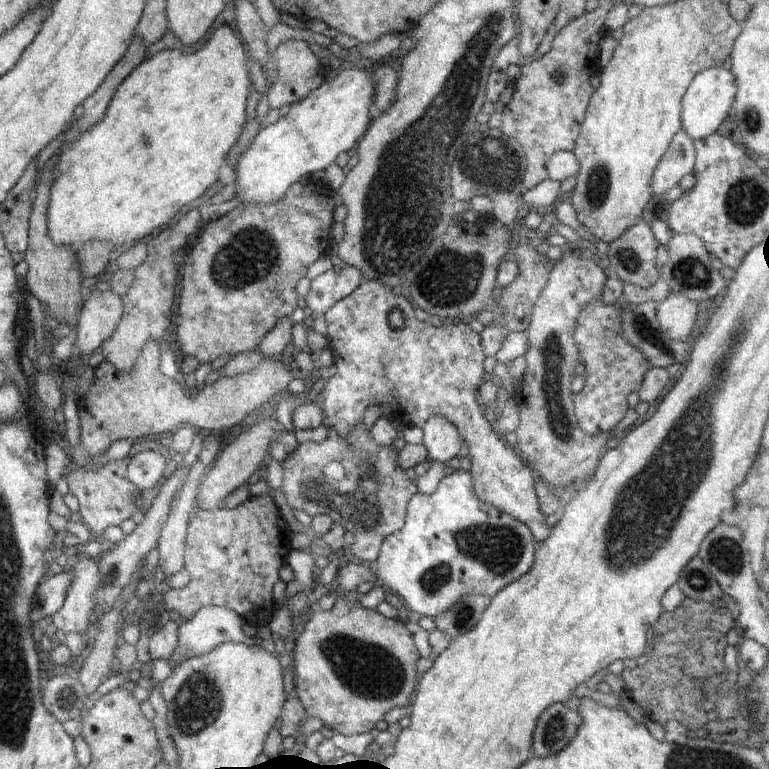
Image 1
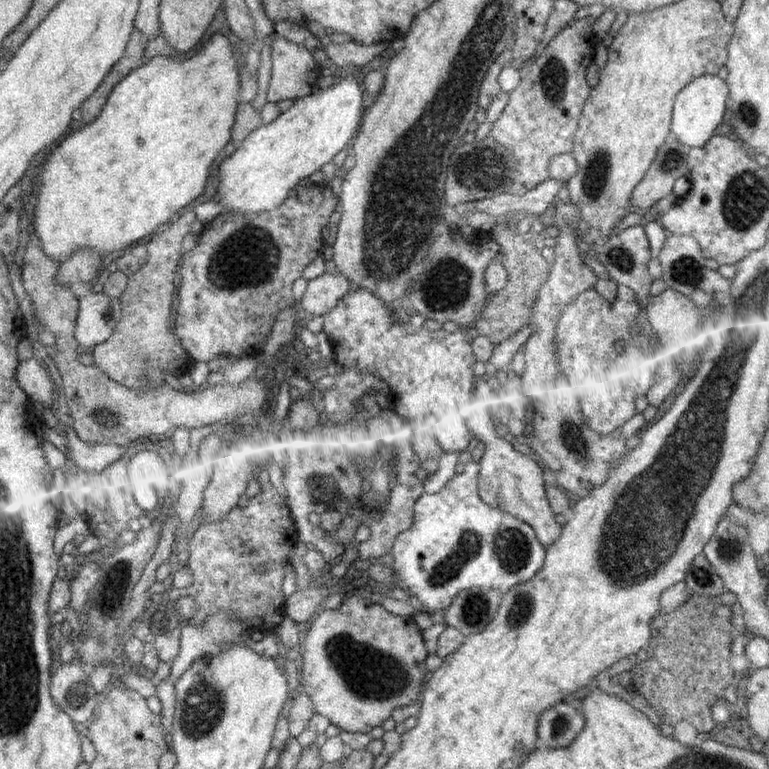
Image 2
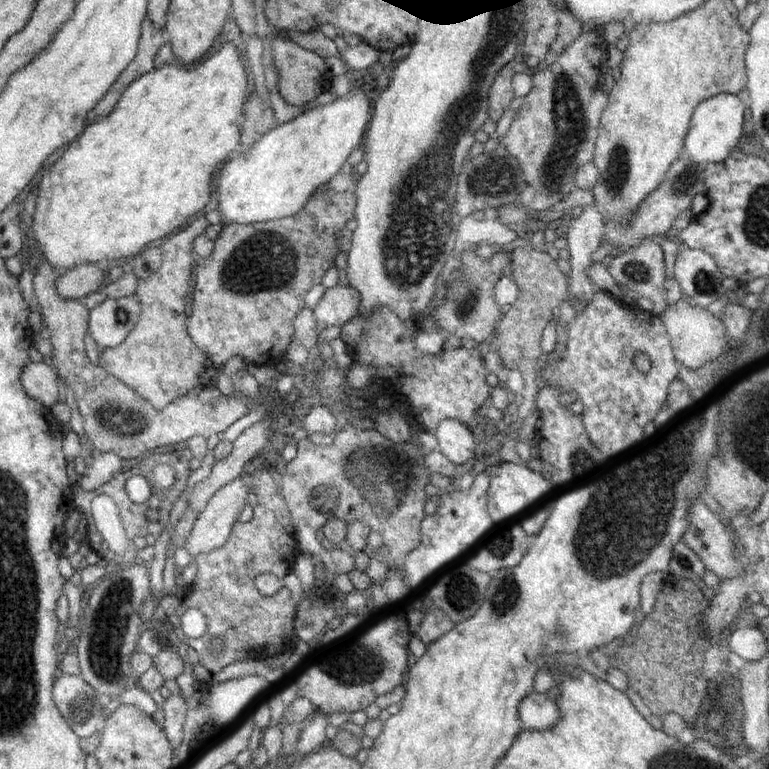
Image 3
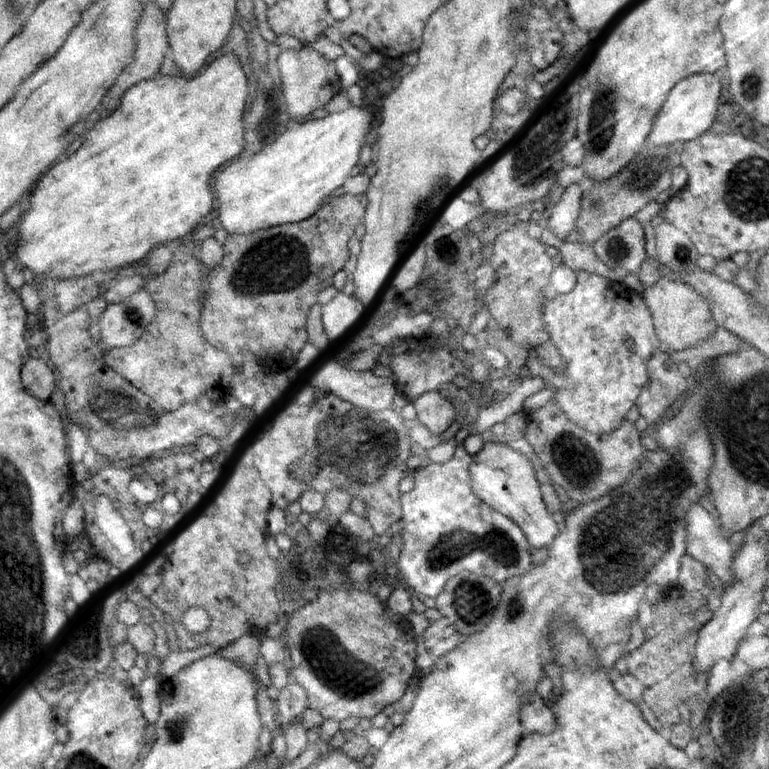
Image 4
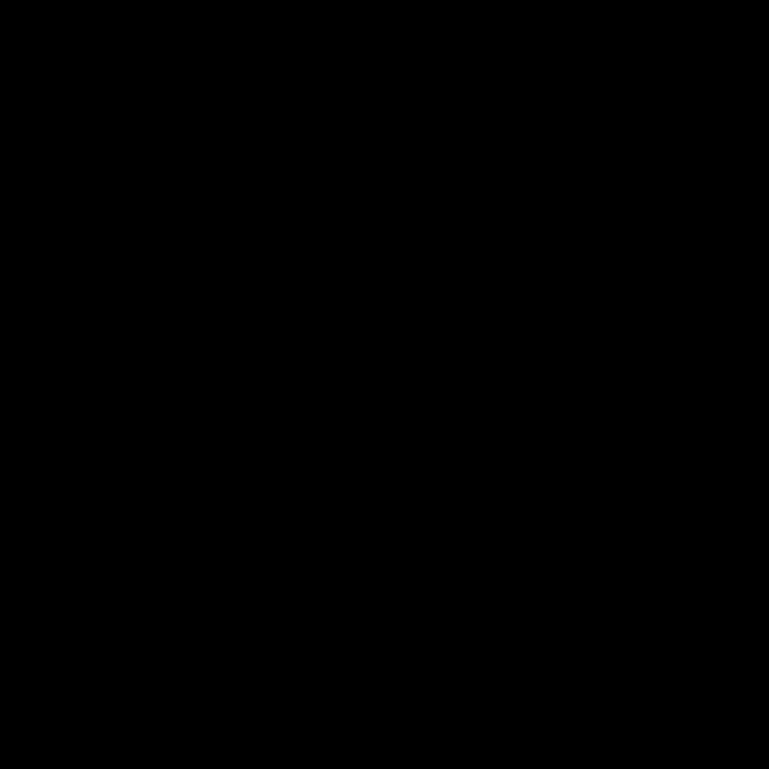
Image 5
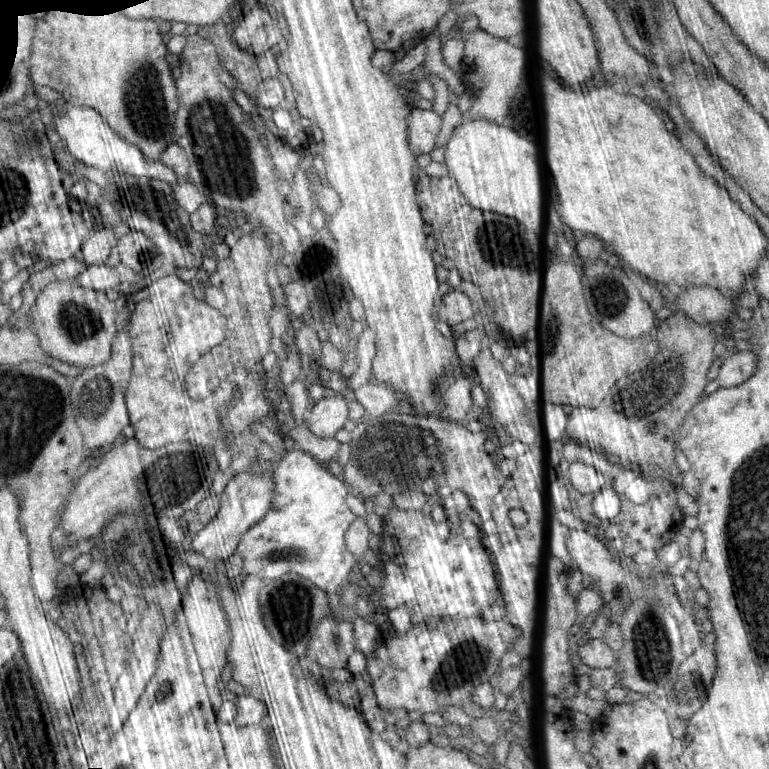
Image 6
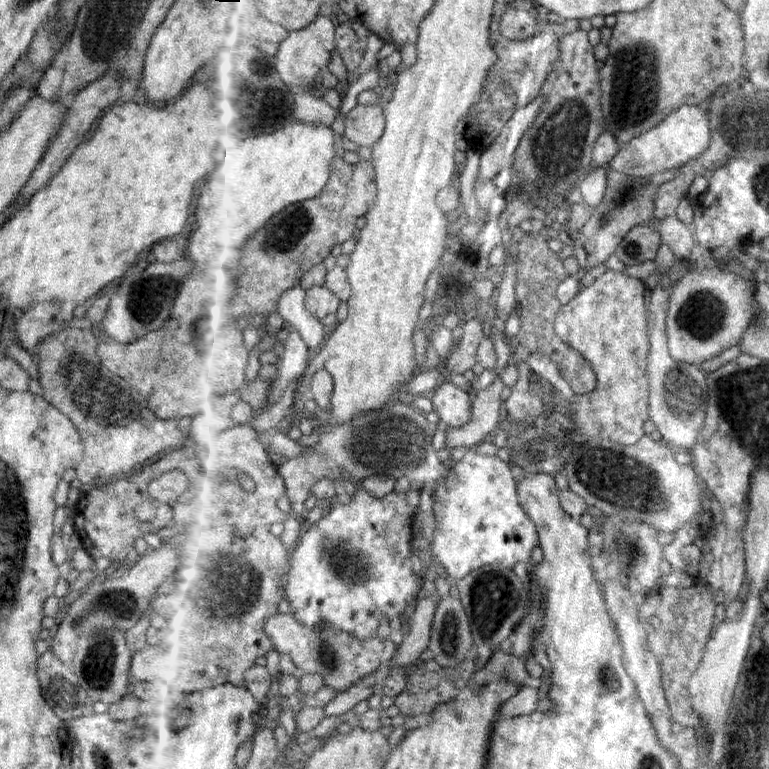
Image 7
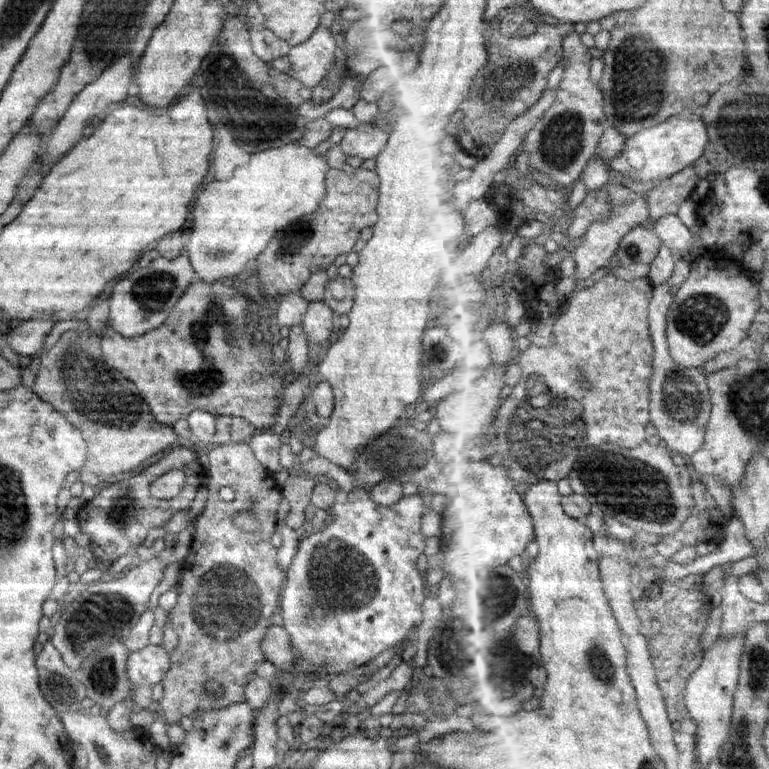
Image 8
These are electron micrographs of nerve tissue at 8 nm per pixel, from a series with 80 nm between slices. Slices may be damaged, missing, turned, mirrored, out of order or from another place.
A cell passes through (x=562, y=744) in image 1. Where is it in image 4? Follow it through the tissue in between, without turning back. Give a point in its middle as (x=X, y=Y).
(x=537, y=715)

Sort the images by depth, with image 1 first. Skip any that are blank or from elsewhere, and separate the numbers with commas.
1, 2, 3, 4, 6, 7, 8

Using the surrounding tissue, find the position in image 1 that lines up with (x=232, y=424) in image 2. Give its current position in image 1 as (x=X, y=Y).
(x=238, y=422)

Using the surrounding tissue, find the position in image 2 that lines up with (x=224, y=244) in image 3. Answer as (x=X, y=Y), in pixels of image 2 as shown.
(x=214, y=240)

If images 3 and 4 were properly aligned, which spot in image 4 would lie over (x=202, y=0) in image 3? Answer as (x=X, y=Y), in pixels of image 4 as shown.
(x=206, y=1)

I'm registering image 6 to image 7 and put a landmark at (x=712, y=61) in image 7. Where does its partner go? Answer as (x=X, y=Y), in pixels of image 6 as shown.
(x=60, y=69)

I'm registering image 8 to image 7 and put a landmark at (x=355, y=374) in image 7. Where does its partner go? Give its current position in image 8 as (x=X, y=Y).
(x=355, y=389)

